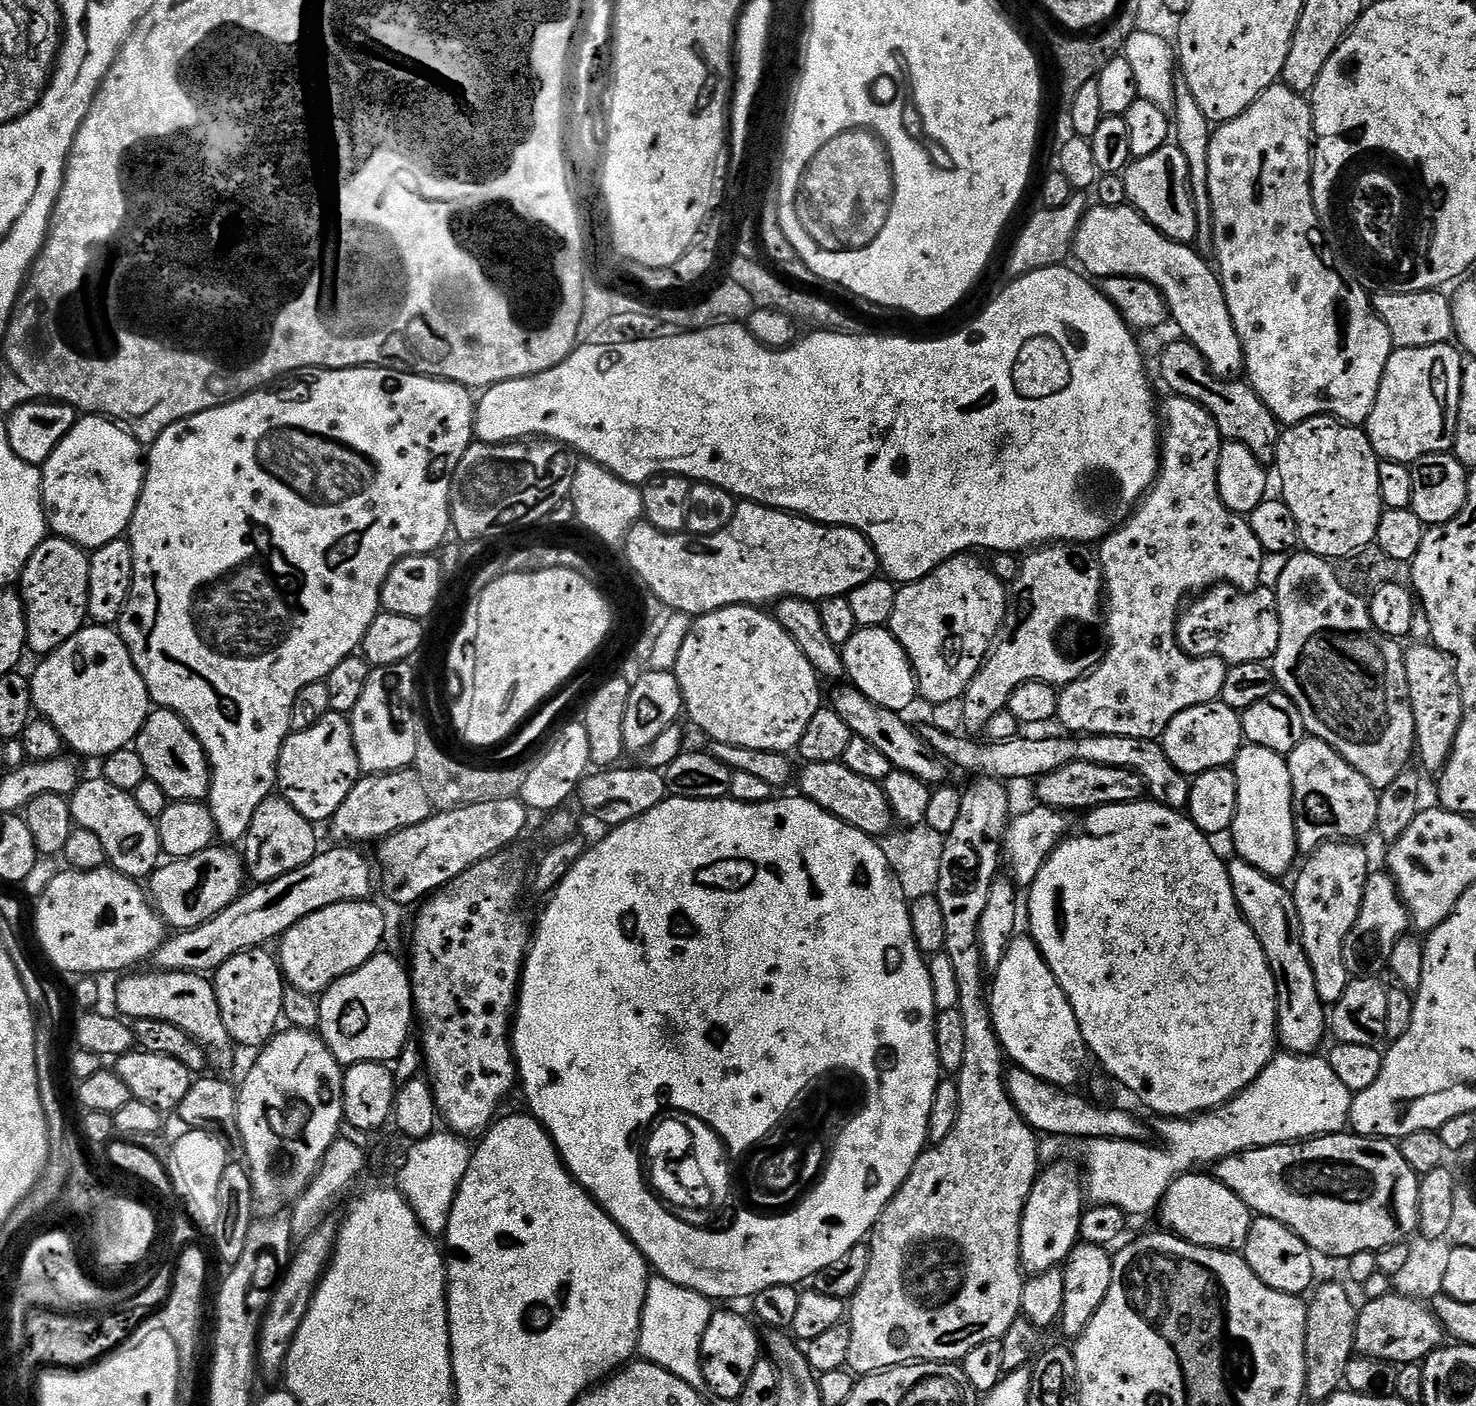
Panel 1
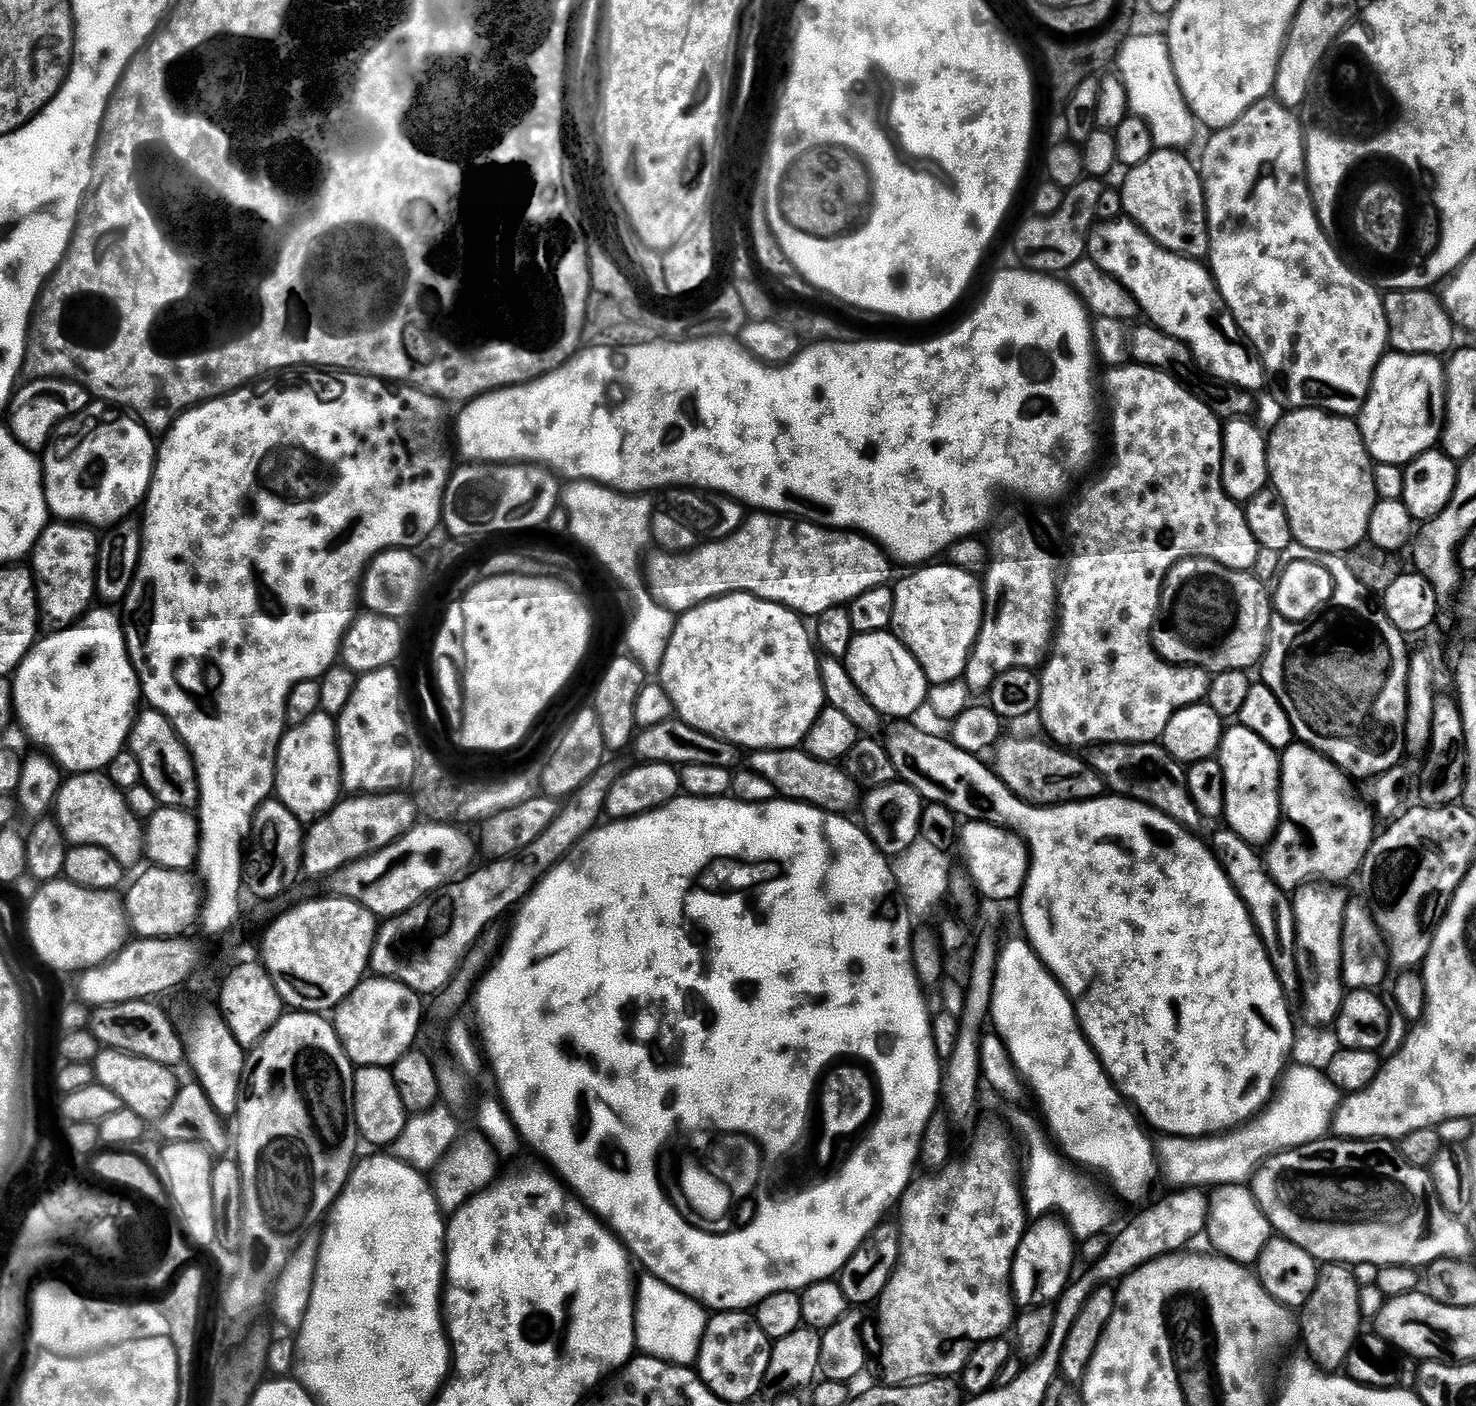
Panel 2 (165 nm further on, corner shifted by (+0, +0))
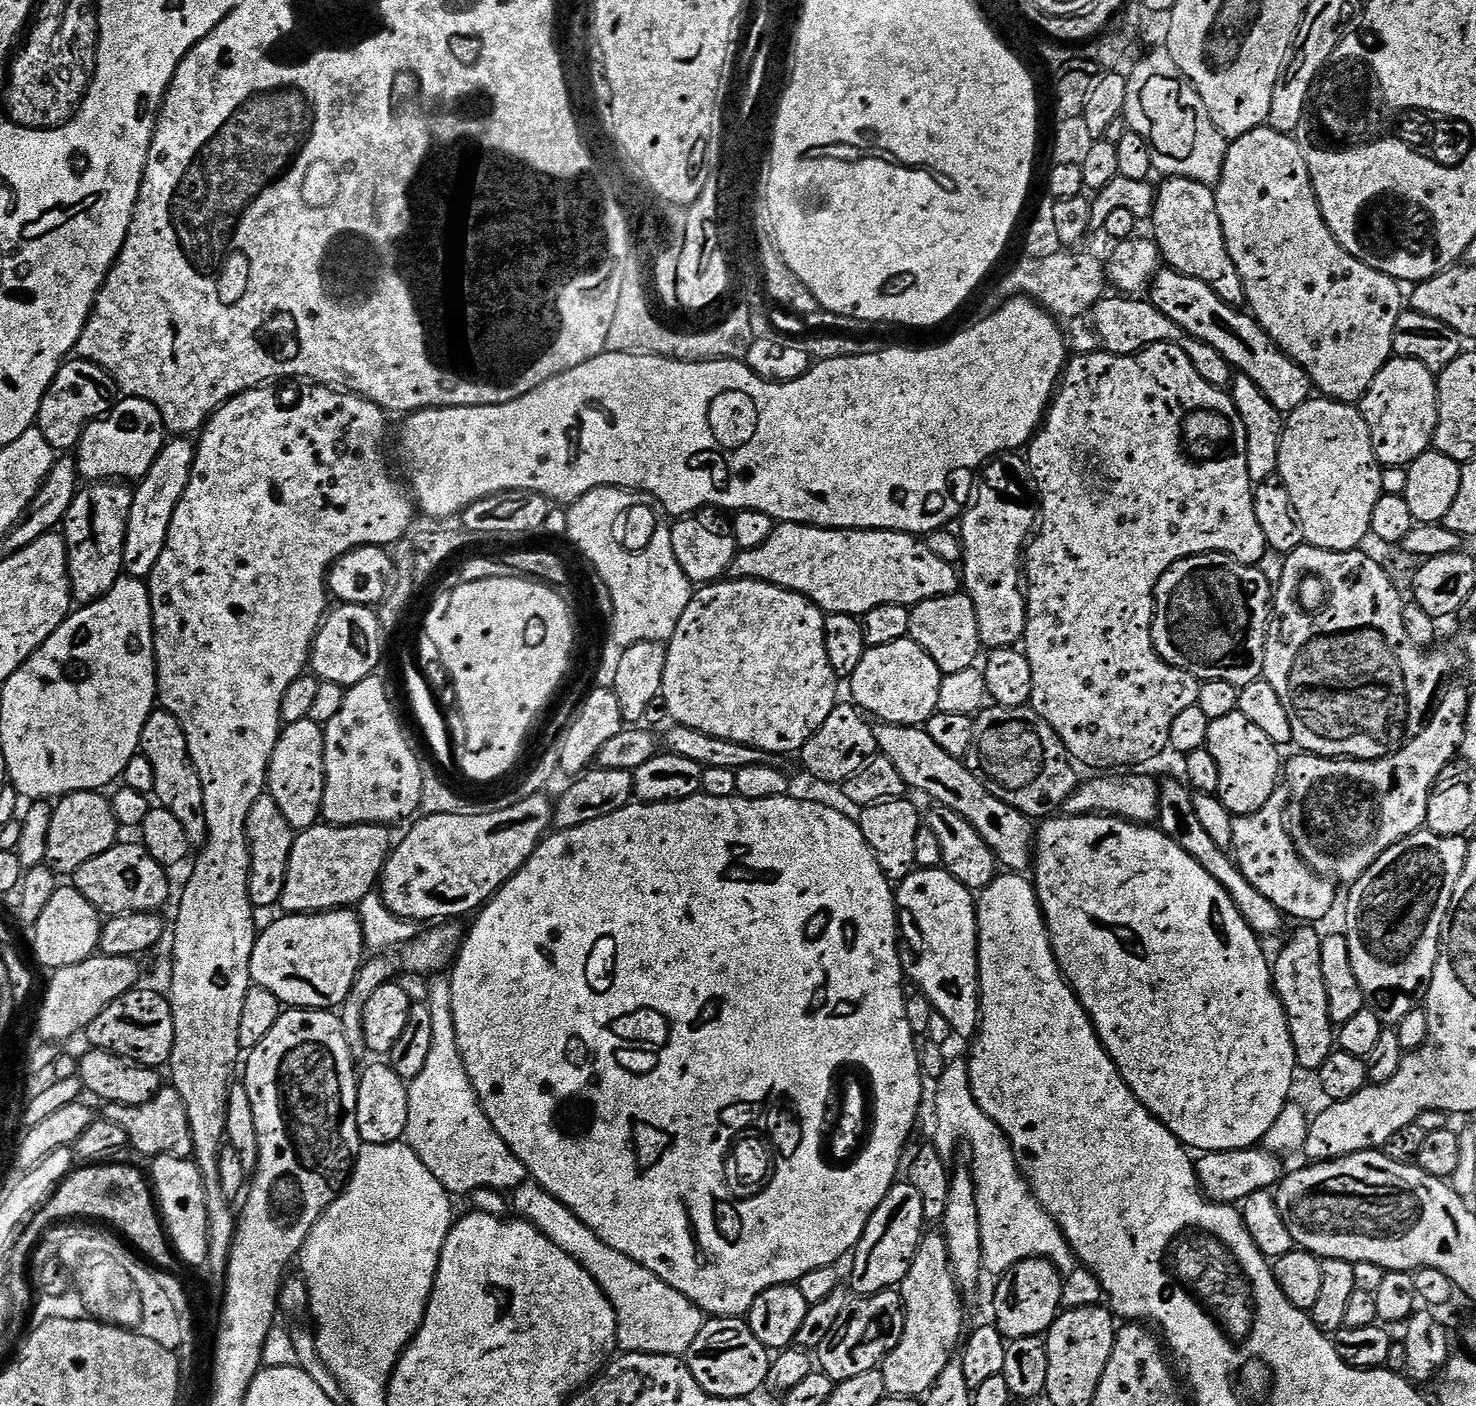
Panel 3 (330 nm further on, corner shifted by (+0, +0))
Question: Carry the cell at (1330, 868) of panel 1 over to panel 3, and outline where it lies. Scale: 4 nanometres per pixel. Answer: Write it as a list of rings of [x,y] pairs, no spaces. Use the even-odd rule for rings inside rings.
[[[1312,926],[1297,928],[1300,929],[1289,938],[1280,957],[1274,960],[1272,983],[1288,1016],[1288,1028],[1297,1065],[1306,1070],[1319,1070],[1322,1062],[1326,1062],[1326,1058],[1330,1058],[1337,1047],[1338,1036],[1330,1018],[1326,982],[1322,978],[1321,933],[1316,933]]]

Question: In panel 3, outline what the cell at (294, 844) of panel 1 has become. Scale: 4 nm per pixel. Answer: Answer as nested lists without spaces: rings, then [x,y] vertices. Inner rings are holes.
[[[267,794],[259,796],[250,806],[250,818],[246,818],[246,834],[252,859],[252,873],[248,879],[248,893],[253,909],[276,908],[286,886],[286,870],[290,866],[290,850],[294,846],[297,833],[286,822],[286,814],[278,810],[278,802]]]

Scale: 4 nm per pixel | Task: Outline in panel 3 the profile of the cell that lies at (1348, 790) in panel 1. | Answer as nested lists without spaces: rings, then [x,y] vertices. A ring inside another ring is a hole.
[[[1280,786],[1262,810],[1235,817],[1232,821],[1234,838],[1231,851],[1236,865],[1240,867],[1250,886],[1254,886],[1254,890],[1274,902],[1274,906],[1285,917],[1293,916],[1300,920],[1296,922],[1324,920],[1336,904],[1337,885],[1320,876],[1301,858],[1286,823],[1289,803],[1287,787]]]

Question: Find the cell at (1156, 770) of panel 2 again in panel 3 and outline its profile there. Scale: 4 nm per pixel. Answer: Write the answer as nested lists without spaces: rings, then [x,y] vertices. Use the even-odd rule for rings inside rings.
[[[1168,780],[1159,785],[1160,789],[1160,810],[1158,813],[1158,824],[1163,831],[1167,832],[1172,839],[1190,854],[1203,868],[1207,870],[1214,879],[1221,884],[1230,894],[1230,898],[1238,906],[1242,918],[1252,927],[1253,932],[1261,937],[1272,936],[1280,928],[1282,913],[1254,886],[1250,886],[1248,879],[1242,874],[1242,870],[1236,865],[1235,859],[1225,849],[1214,846],[1214,838],[1206,834],[1202,822],[1198,822],[1198,814],[1194,814],[1193,793],[1187,783],[1179,784],[1176,780]]]

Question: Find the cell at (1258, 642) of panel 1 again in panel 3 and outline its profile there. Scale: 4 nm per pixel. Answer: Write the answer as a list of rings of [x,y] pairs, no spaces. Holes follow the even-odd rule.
[[[1224,552],[1187,556],[1178,561],[1156,587],[1156,612],[1152,615],[1152,641],[1156,653],[1170,666],[1186,670],[1201,682],[1221,680],[1244,688],[1263,677],[1273,603],[1274,587],[1256,566],[1243,564]]]

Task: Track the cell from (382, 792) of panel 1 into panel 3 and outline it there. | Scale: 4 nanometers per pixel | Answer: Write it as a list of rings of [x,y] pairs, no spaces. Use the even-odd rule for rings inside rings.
[[[321,822],[299,833],[290,850],[290,866],[286,870],[286,886],[279,907],[285,913],[330,912],[334,908],[359,905],[377,887],[384,864],[394,847],[393,829],[383,824],[330,824]]]

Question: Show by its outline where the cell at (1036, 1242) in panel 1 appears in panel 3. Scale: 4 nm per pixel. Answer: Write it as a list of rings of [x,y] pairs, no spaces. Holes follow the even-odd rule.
[[[1023,1260],[1012,1264],[1004,1275],[995,1281],[996,1293],[992,1296],[992,1308],[996,1311],[994,1323],[1005,1341],[1044,1336],[1061,1311],[1064,1282],[1060,1271],[1049,1260]]]

